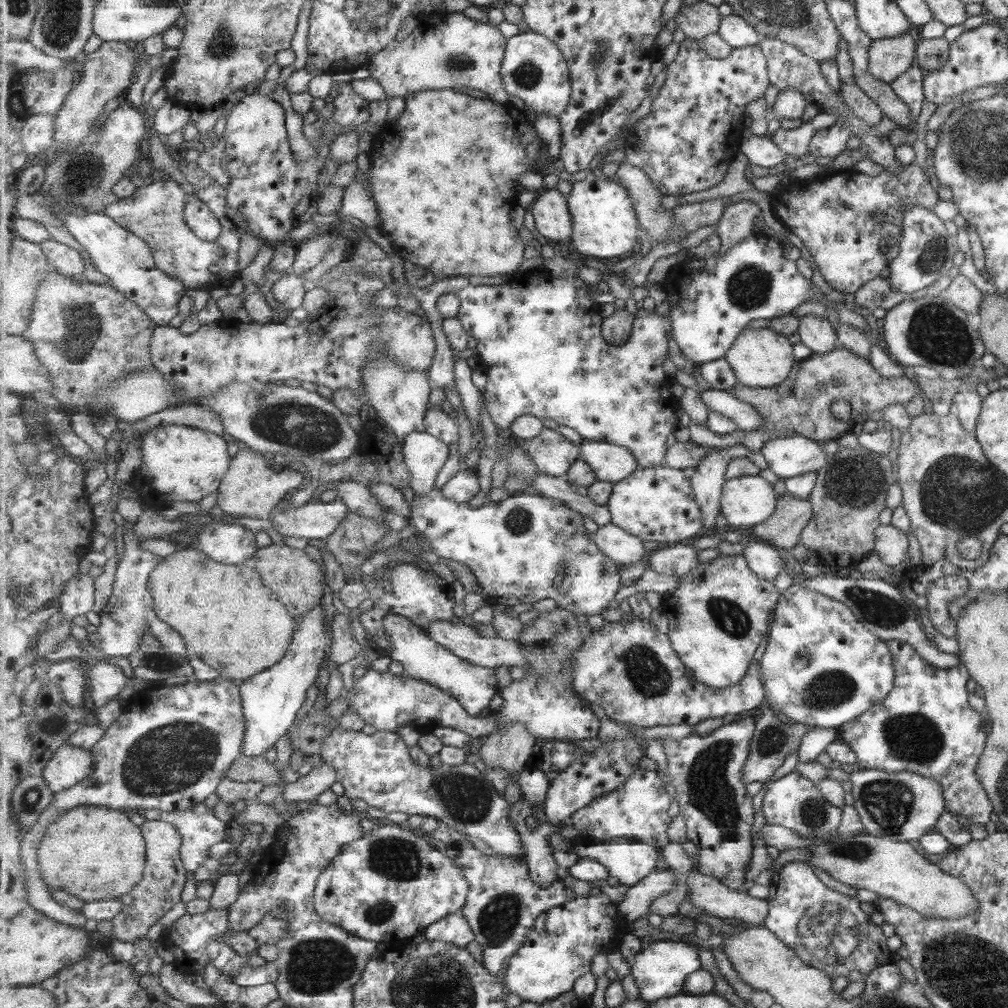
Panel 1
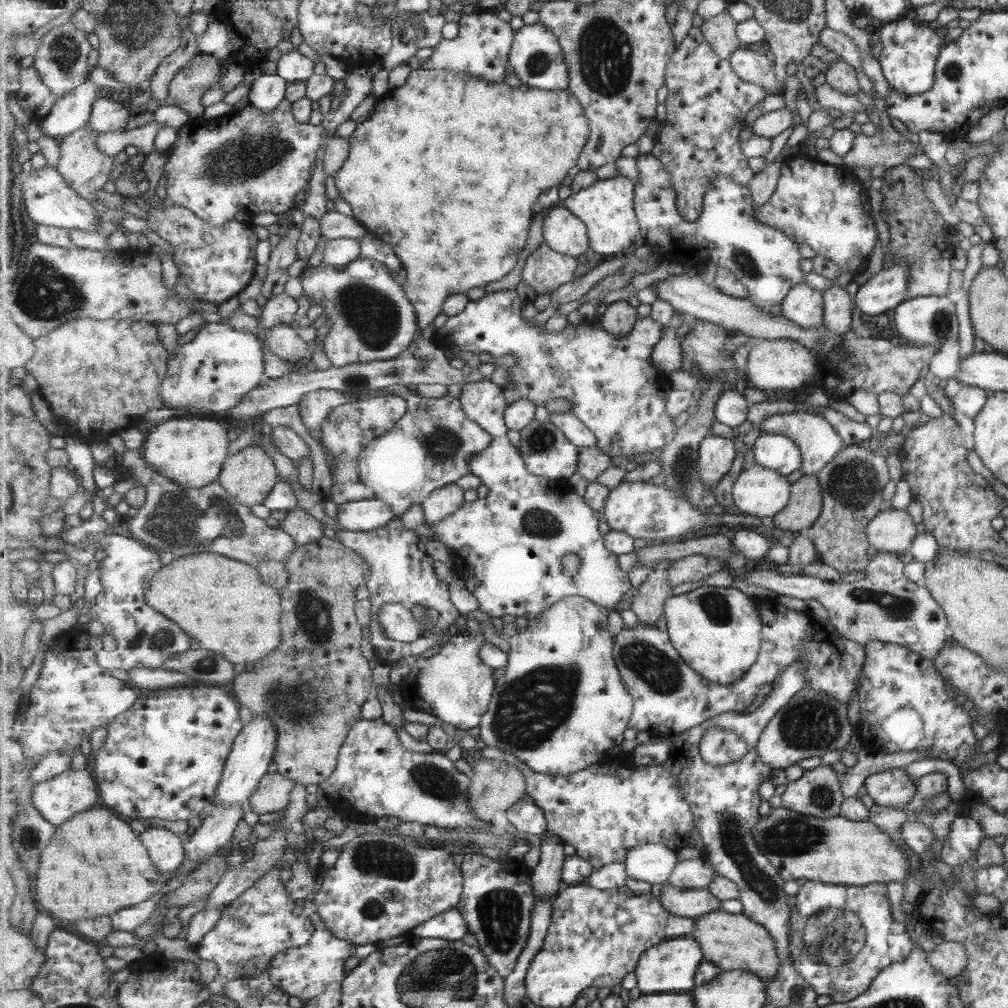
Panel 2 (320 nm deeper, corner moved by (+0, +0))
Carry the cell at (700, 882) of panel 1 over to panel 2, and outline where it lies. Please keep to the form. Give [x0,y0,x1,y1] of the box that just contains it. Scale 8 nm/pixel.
[661,884,721,919]

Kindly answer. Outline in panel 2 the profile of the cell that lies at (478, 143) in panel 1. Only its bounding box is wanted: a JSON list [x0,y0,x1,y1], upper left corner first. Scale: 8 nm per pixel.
[334,67,590,332]

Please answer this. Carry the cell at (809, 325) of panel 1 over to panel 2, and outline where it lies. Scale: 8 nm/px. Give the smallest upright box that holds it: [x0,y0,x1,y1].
[780,283,821,328]

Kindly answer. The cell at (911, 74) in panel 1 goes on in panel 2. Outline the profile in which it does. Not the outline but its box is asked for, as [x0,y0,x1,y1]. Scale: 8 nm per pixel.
[877,16,943,95]

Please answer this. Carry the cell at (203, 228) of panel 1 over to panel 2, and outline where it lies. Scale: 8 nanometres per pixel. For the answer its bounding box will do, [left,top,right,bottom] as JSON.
[162,100,329,226]

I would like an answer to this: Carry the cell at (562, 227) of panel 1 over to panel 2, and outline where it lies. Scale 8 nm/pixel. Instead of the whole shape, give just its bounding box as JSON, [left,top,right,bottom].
[544,206,592,257]

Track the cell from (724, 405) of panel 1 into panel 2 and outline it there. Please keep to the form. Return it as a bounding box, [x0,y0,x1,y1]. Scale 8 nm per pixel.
[760,411,842,475]

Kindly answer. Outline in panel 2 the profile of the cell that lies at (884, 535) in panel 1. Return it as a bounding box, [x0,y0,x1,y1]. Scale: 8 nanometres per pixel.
[865,508,915,555]

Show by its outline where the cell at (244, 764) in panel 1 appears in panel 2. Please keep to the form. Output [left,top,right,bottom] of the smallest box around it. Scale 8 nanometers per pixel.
[249,773,296,814]

